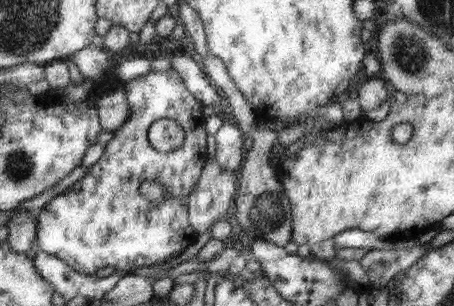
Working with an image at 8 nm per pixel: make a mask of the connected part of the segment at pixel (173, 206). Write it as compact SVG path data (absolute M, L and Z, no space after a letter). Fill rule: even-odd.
M175 69L168 71L151 71L139 78L123 83L125 95L129 101L129 118L127 122L113 130L113 138L103 146L103 156L87 167L85 175L75 183L75 187L67 193L58 195L47 203L37 214L36 240L43 252L65 261L77 272L95 275L106 266L114 266L116 270L129 271L142 266L163 264L167 258L175 258L197 240L197 233L189 224L187 214L187 198L193 192L201 168L207 160L205 146L205 114L197 96L187 89L182 75ZM162 118L171 118L185 129L185 140L179 148L161 152L151 146L148 141L148 130L153 122ZM145 181L157 181L168 190L167 201L153 204L140 192Z

